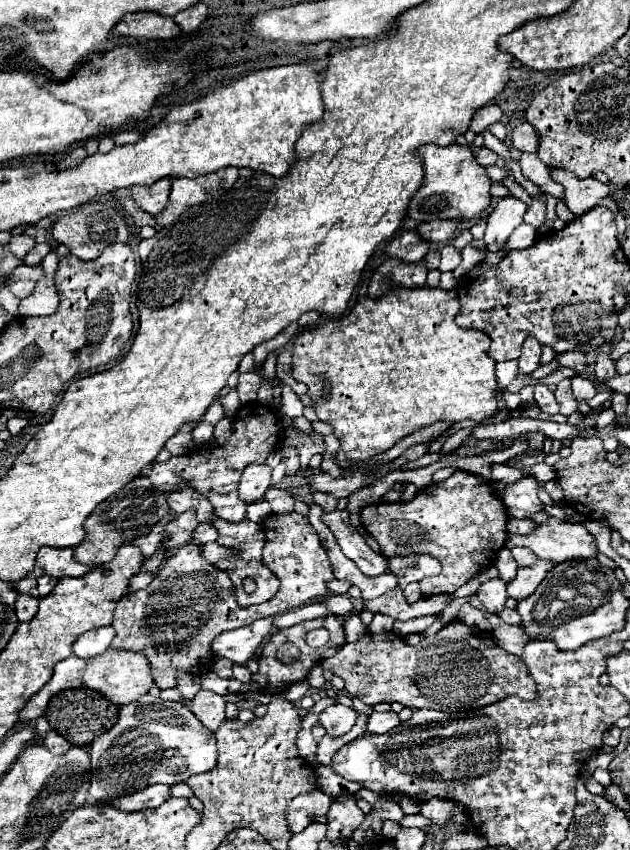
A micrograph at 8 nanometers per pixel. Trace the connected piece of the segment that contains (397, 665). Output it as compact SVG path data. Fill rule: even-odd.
M365 633L355 643L345 643L333 657L321 661L324 670L331 669L345 681L351 697L361 699L365 705L377 703L403 703L411 709L475 709L501 701L509 695L521 699L535 699L535 681L527 665L497 645L485 647L485 635L473 633L461 641L429 643L421 637L419 645L411 647L403 637L389 633Z

